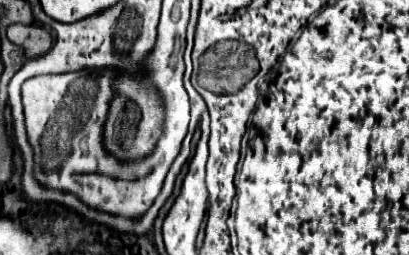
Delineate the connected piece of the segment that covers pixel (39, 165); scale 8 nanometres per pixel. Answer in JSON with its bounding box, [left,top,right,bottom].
[22,70,166,220]

